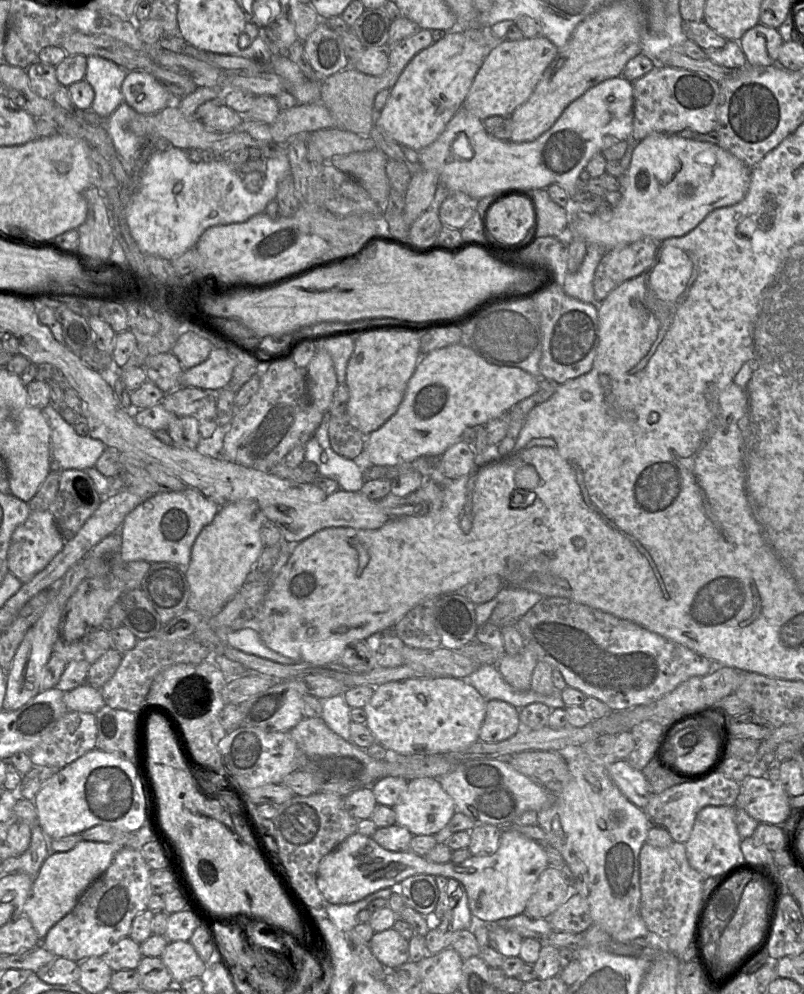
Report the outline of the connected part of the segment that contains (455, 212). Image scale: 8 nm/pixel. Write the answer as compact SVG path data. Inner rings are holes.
M463 192L449 193L439 210L442 226L462 230L476 212L476 202Z

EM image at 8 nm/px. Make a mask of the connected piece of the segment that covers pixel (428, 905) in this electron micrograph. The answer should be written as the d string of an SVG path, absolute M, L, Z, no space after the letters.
M416 874L404 879L399 890L404 905L424 916L434 911L439 899L436 878L429 874Z

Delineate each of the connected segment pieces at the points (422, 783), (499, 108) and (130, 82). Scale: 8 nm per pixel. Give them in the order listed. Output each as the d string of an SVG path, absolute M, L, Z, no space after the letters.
M416 778L409 781L405 792L393 807L396 824L405 827L413 836L436 835L456 813L453 799L445 792L439 779Z
M546 37L523 38L520 41L508 41L505 38L496 45L478 71L464 100L463 107L470 113L485 120L491 116L510 117L532 95L546 68L559 53L559 49Z
M143 70L128 71L122 83L122 94L124 102L142 115L157 113L175 103L167 89Z

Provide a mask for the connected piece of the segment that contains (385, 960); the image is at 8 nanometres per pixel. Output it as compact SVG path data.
M390 928L375 932L368 946L374 957L386 969L393 969L408 961L408 942L394 928Z

